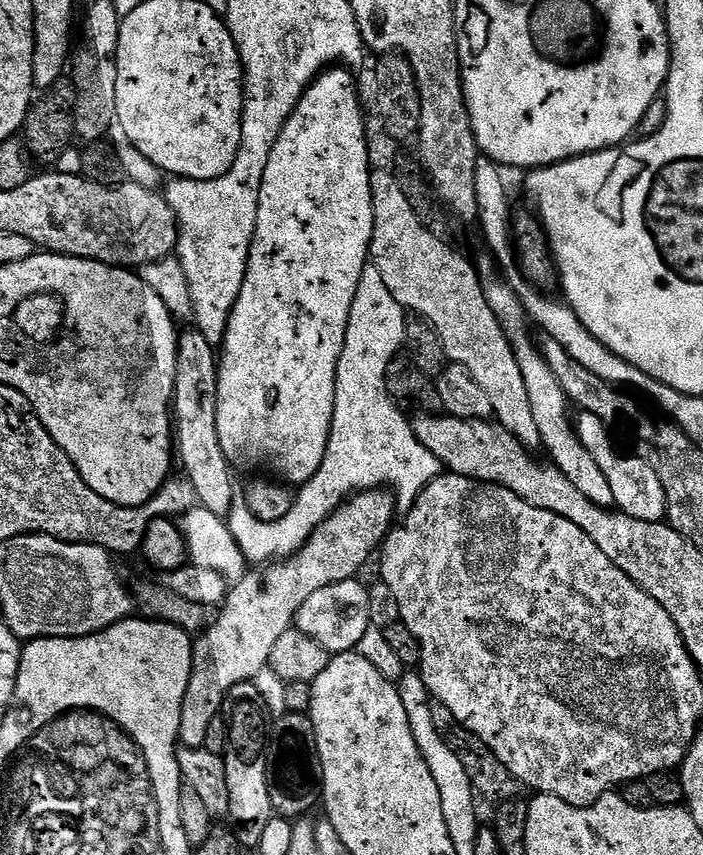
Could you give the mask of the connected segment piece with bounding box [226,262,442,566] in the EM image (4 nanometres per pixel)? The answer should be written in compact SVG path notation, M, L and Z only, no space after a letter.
M369 263L362 270L362 278L358 282L358 294L354 294L354 306L350 306L350 322L346 326L346 342L342 350L342 358L338 358L338 374L336 375L336 393L334 394L334 418L330 438L326 446L326 454L322 458L322 466L314 474L312 480L299 485L292 501L290 514L286 518L278 518L278 522L262 522L250 514L243 499L232 503L232 510L226 517L226 523L233 532L238 546L247 563L252 566L267 566L273 562L283 562L295 557L305 542L341 508L345 500L351 500L358 492L373 490L390 490L396 497L396 506L401 513L407 514L416 504L417 498L424 493L426 486L441 475L442 465L418 438L412 429L412 420L388 396L388 387L384 376L392 361L397 359L396 352L406 344L406 309L386 290L386 282L382 274L378 274L375 264Z

